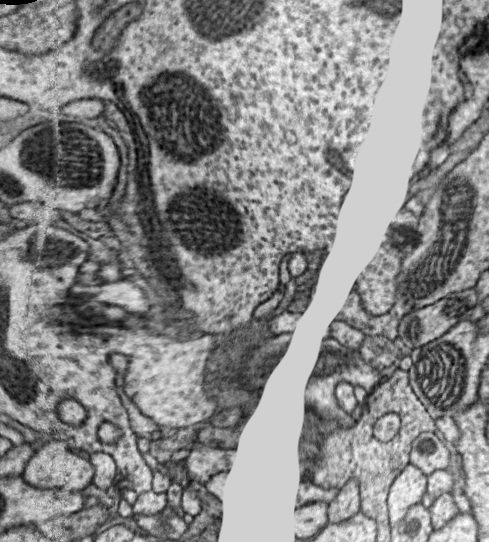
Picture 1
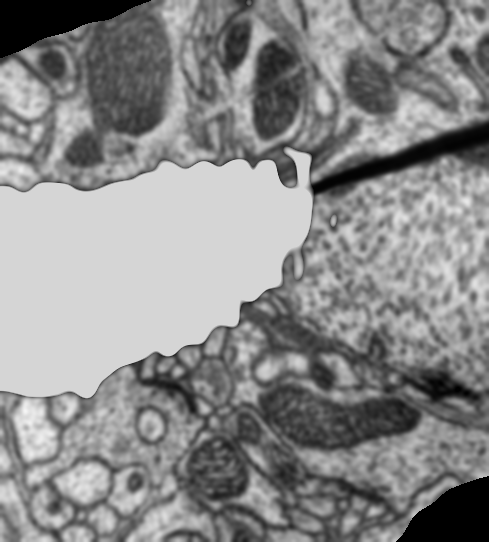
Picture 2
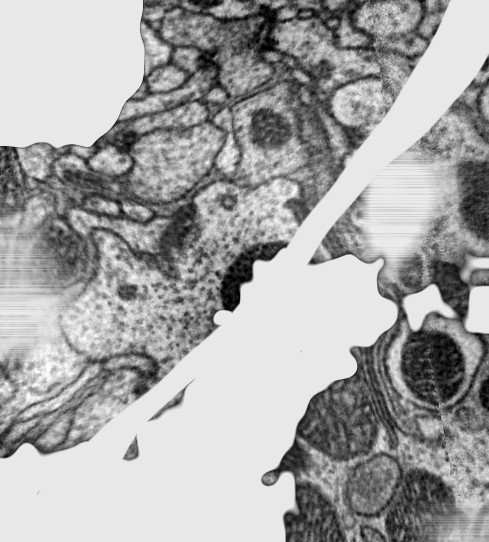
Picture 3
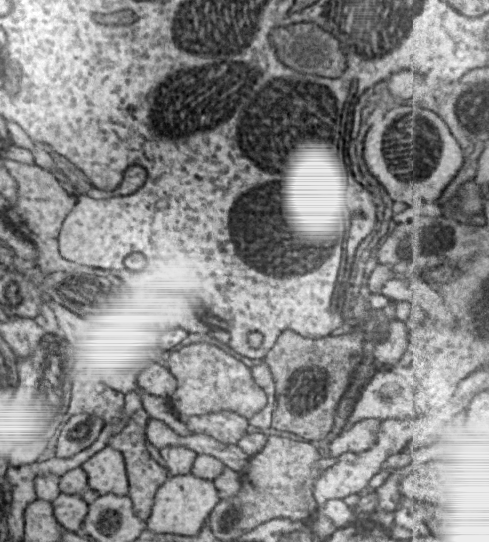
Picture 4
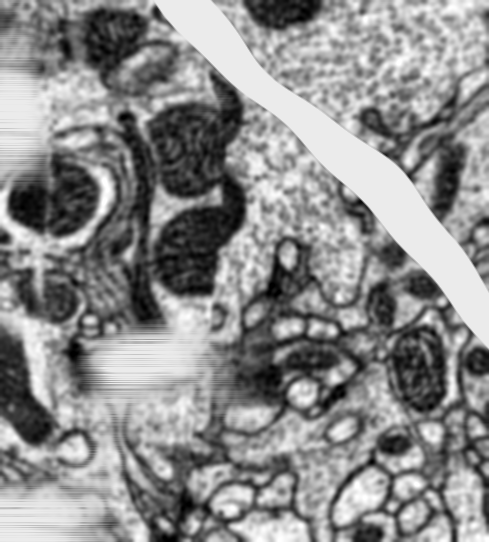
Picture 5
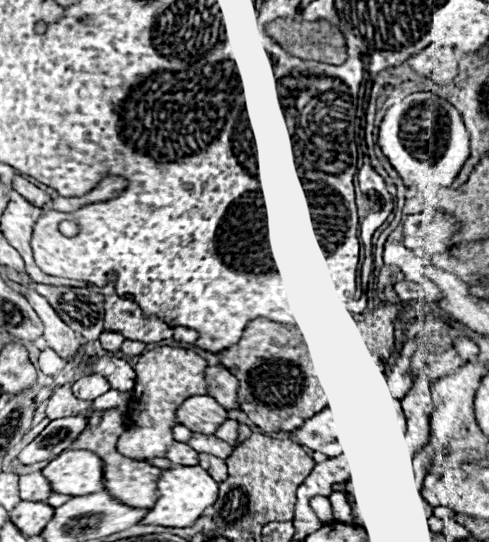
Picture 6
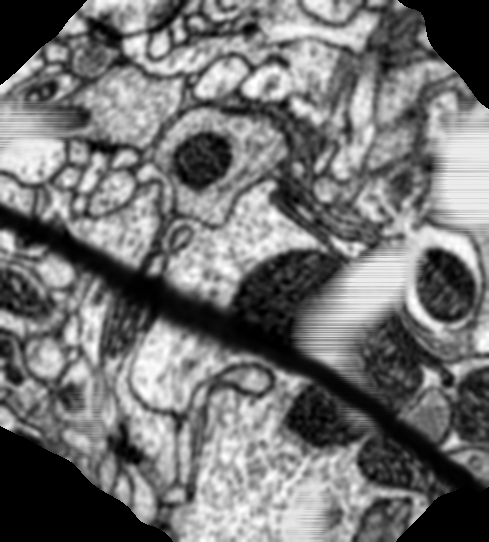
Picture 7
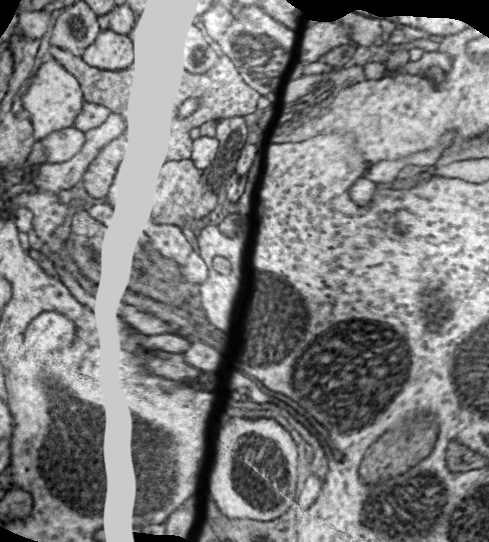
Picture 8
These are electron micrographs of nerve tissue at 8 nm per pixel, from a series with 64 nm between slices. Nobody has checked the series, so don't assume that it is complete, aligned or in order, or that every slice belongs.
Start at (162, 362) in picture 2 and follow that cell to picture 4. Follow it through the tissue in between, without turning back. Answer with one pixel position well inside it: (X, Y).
(153, 379)

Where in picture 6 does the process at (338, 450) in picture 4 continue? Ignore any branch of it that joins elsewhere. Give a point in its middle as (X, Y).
(328, 432)

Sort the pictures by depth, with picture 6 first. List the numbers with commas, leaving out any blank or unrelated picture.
6, 7, 4, 3, 8, 5, 1, 2

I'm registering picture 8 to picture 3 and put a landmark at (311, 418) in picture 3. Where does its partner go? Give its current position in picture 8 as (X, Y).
(381, 347)

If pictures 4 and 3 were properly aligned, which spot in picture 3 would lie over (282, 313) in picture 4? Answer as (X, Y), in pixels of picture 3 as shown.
(249, 212)

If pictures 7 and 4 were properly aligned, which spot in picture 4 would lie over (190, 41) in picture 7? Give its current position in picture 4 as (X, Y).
(361, 487)

